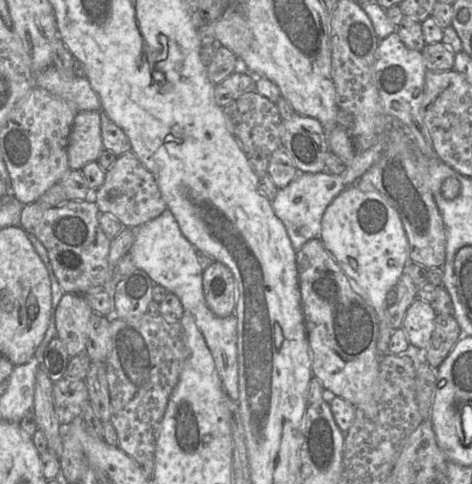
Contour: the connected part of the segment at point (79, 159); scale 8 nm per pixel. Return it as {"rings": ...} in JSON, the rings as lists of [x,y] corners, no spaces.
{"rings":[[[100,111],[78,112],[68,142],[69,169],[81,171],[88,163],[97,162],[103,149]]]}

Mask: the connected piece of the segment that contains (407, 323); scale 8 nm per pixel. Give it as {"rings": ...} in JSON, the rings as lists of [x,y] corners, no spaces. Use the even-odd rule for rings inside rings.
{"rings":[[[416,298],[408,307],[401,328],[410,345],[426,349],[435,327],[436,312],[430,303]]]}

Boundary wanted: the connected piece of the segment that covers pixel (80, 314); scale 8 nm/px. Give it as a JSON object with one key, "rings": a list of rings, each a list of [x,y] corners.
{"rings":[[[65,293],[56,309],[57,336],[71,357],[86,353],[88,324],[93,310],[84,295]]]}

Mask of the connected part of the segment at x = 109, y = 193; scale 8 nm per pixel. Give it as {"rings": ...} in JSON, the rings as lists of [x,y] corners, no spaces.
{"rings":[[[131,151],[116,158],[111,168],[105,171],[103,185],[93,195],[100,213],[112,215],[128,228],[138,228],[167,209],[154,176]]]}

